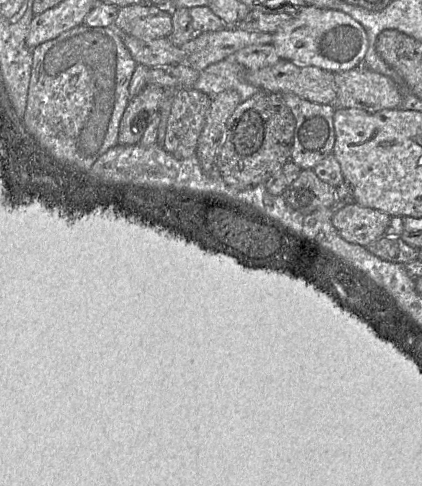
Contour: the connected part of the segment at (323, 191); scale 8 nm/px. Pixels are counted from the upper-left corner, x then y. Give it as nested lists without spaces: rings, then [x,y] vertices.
[[[302,169],[298,178],[287,186],[283,193],[286,202],[296,211],[303,215],[310,214],[322,208],[336,208],[337,204],[336,188],[322,181],[313,169]]]

